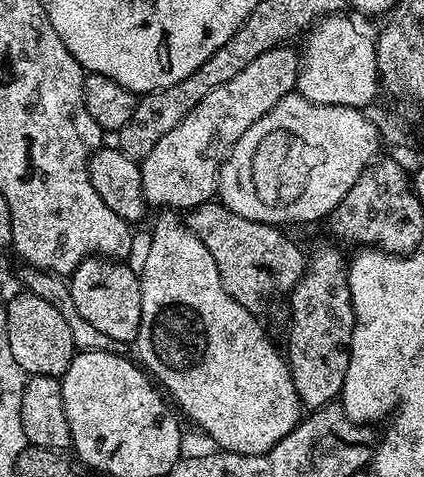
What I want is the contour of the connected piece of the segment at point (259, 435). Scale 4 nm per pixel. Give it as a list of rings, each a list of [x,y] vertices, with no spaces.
[[[161,212],[158,214],[161,215],[158,216],[157,223],[153,226],[153,239],[150,240],[149,247],[145,250],[145,259],[142,260],[141,266],[139,265],[141,323],[139,324],[139,332],[135,343],[138,354],[136,354],[136,357],[139,359],[140,365],[160,383],[164,393],[172,399],[175,406],[175,401],[177,401],[178,407],[176,406],[176,409],[182,415],[185,413],[214,442],[214,447],[230,450],[232,454],[262,454],[267,452],[271,448],[275,448],[275,444],[279,444],[279,440],[283,440],[283,436],[287,436],[287,432],[294,430],[303,417],[303,407],[299,396],[295,392],[295,384],[291,380],[291,372],[289,371],[289,364],[285,360],[285,355],[278,347],[277,350],[273,347],[273,342],[265,335],[264,328],[257,323],[259,321],[258,315],[251,313],[247,308],[243,308],[243,304],[239,304],[239,300],[232,298],[222,288],[219,268],[215,264],[215,256],[211,256],[211,252],[207,252],[203,240],[199,240],[199,236],[192,234],[188,225],[181,223],[180,226],[177,223],[178,215],[176,213]]]

